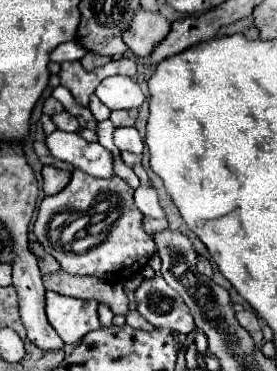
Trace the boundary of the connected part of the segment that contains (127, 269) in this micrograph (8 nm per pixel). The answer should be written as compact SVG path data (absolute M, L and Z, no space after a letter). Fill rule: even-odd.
M73 170L73 178L71 182L53 196L45 196L41 206L39 206L39 214L33 226L33 234L37 238L37 242L43 246L45 252L49 252L65 272L69 274L87 274L87 276L97 276L103 278L107 282L125 282L129 280L139 268L143 268L149 258L155 254L155 242L153 238L145 232L143 228L143 214L141 210L135 206L133 202L133 190L125 184L125 180L121 180L119 176L111 176L111 178L93 178L81 170ZM63 210L77 210L79 214L87 214L87 216L99 216L101 212L109 212L115 216L115 220L109 224L109 230L105 232L105 240L101 240L97 246L89 248L83 254L73 254L73 252L63 252L53 248L53 244L47 238L47 228L51 218L57 212Z

